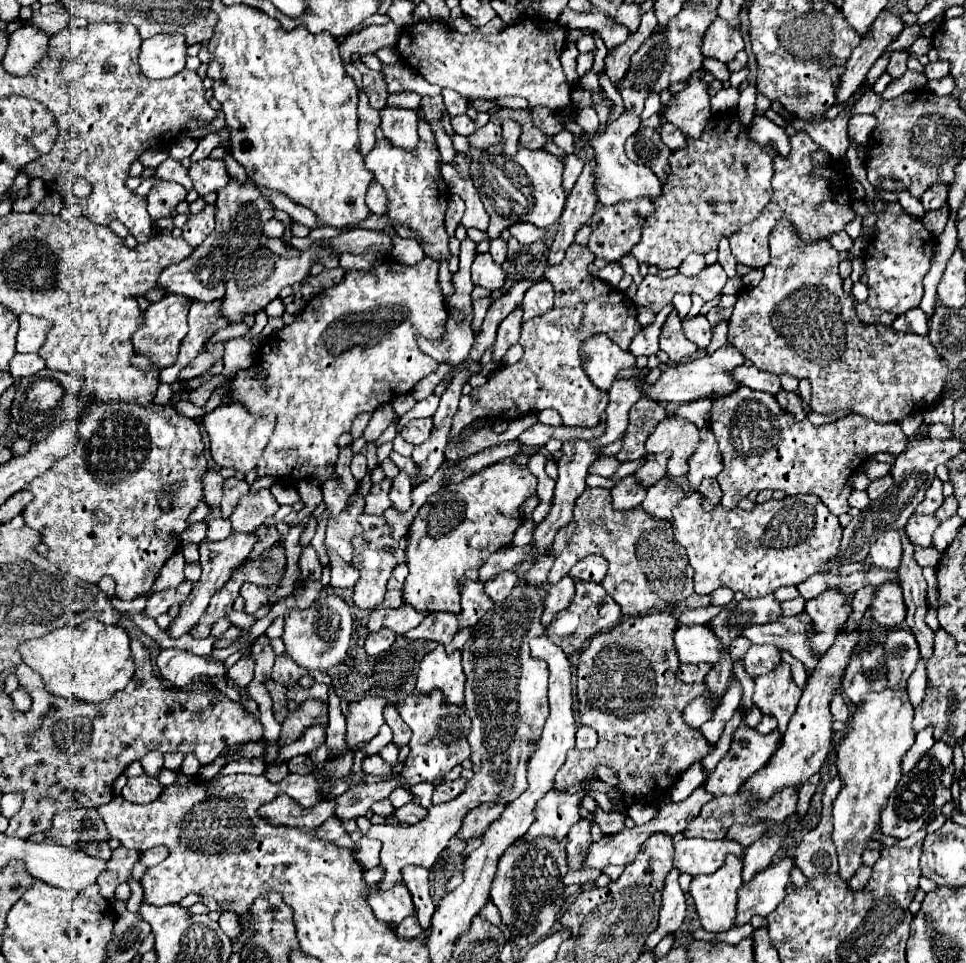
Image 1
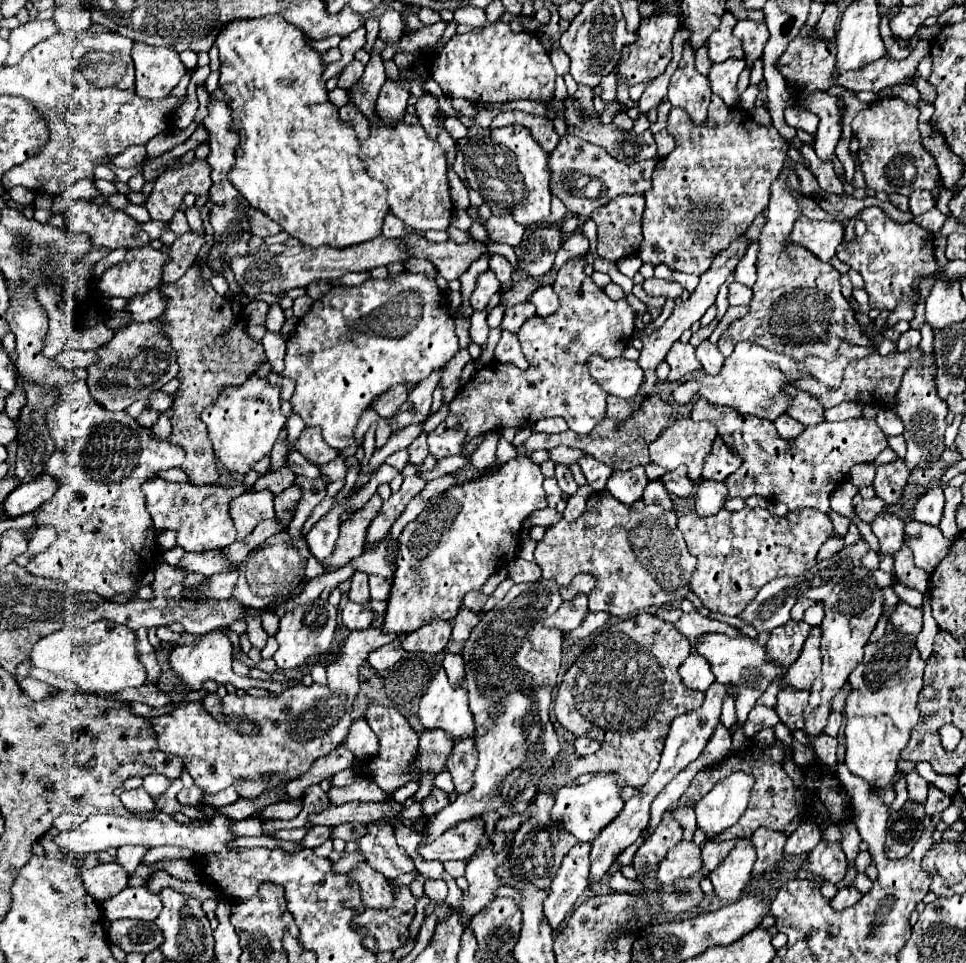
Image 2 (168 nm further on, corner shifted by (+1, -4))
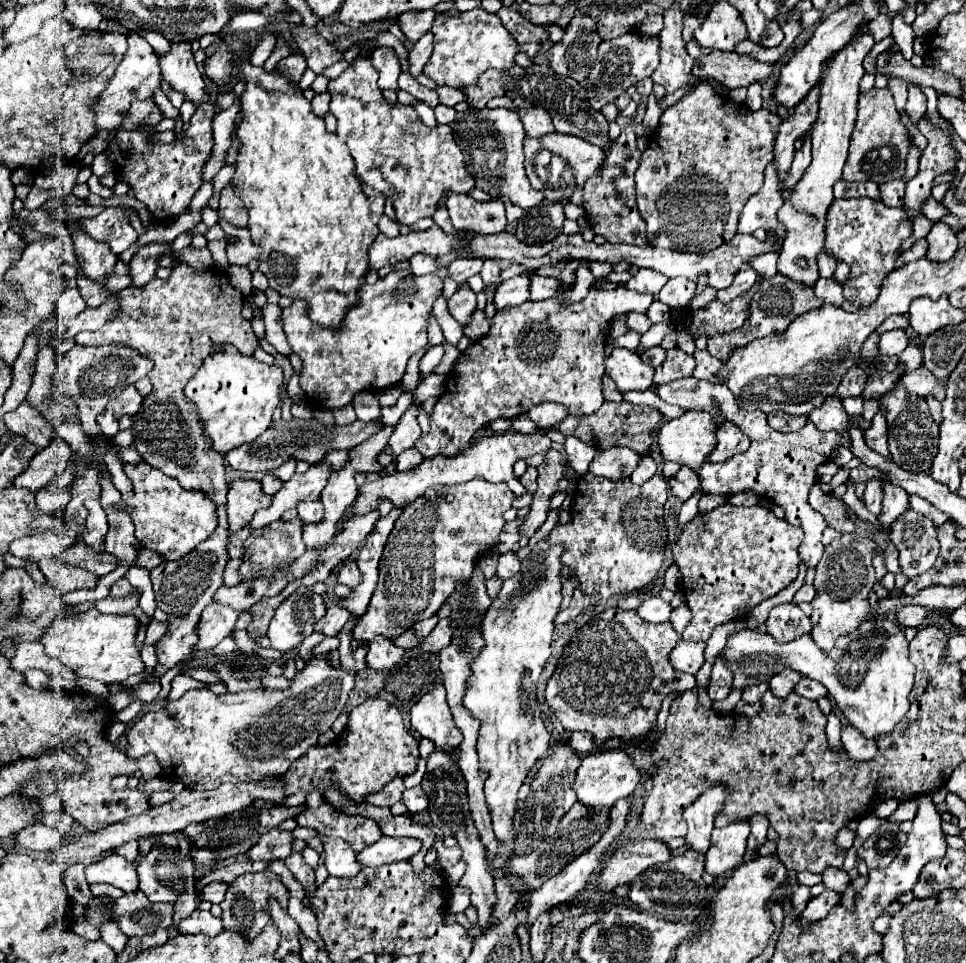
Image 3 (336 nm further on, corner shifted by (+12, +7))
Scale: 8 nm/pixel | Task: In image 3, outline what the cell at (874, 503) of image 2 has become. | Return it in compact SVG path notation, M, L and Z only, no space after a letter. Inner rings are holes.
M816 483L810 489L808 501L816 511L820 511L824 515L828 527L832 527L840 533L852 533L856 529L854 521L848 517L848 505L842 499L836 499L836 497L824 493L820 489L820 483Z

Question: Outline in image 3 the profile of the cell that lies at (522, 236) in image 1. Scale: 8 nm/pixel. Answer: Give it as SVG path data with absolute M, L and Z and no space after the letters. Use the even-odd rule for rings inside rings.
M444 191L448 197L446 207L450 213L450 221L458 231L474 231L474 233L504 233L506 231L506 215L504 203L494 201L476 201L464 193Z

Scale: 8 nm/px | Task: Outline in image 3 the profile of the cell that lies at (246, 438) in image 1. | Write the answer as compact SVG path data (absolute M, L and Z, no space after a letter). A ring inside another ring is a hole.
M234 347L224 353L212 353L200 371L188 381L184 395L196 405L204 433L212 439L212 449L228 453L248 441L256 441L270 427L272 413L278 407L278 387L284 381L280 367L264 365L254 357L244 357Z

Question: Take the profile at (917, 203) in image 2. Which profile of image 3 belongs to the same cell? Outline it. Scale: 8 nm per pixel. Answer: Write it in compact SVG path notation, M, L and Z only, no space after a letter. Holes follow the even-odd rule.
M904 179L882 183L880 185L882 203L888 205L888 207L902 207L904 205L904 189L906 189L906 181Z

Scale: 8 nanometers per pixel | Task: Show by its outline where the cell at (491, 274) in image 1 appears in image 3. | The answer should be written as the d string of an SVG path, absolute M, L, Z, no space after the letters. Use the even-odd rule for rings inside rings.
M464 283L464 285L460 285L460 287L456 289L456 293L450 297L448 307L450 307L452 317L454 317L460 325L468 323L472 311L476 309L476 293L470 289L468 283Z

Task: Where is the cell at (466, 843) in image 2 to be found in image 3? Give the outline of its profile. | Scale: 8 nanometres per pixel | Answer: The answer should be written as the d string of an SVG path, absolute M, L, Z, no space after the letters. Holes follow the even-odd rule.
M382 837L380 841L358 853L358 861L364 867L380 867L386 863L408 861L422 849L422 841L414 837Z

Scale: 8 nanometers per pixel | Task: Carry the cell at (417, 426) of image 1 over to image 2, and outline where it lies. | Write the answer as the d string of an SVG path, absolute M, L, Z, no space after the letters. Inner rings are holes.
M419 434L415 440L413 440L413 444L409 446L409 462L411 464L415 464L415 466L419 466L419 464L423 464L423 460L427 458L427 434Z

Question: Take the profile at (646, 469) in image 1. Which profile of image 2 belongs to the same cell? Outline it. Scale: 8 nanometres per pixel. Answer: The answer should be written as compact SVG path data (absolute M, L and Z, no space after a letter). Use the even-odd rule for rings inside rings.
M677 468L673 472L667 472L663 478L663 486L667 488L669 494L673 496L679 496L679 498L687 498L687 496L693 496L693 482L689 480L687 476L687 468Z

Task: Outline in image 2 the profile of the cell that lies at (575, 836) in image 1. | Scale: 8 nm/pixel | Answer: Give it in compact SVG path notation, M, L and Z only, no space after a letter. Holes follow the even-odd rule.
M575 844L567 856L559 872L553 876L549 886L549 896L545 900L545 920L553 932L561 928L567 914L575 908L577 900L585 892L587 884L587 852L589 844Z

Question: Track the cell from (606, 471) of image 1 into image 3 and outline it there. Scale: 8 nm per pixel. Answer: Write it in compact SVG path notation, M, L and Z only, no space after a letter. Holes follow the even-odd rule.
M568 437L566 443L564 443L564 447L566 447L566 455L568 455L570 467L576 473L586 473L588 471L588 465L592 463L592 457L594 457L596 449L592 449L590 445L582 443L576 437Z

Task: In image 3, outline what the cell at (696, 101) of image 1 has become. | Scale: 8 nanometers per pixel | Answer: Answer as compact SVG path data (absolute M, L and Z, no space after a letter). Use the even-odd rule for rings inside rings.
M678 1L664 11L664 29L660 31L660 65L652 73L654 83L662 83L666 93L674 93L682 87L692 87L698 77L692 77L694 59L686 53L682 41L682 11Z

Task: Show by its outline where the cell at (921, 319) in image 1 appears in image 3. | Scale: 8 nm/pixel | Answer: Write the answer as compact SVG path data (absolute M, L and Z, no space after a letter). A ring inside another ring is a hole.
M892 329L880 337L880 355L900 355L908 345L906 329Z

